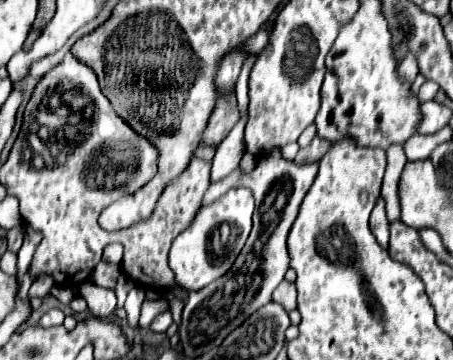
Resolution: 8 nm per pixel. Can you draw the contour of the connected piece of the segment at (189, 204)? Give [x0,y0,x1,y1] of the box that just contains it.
[112,158,210,300]

